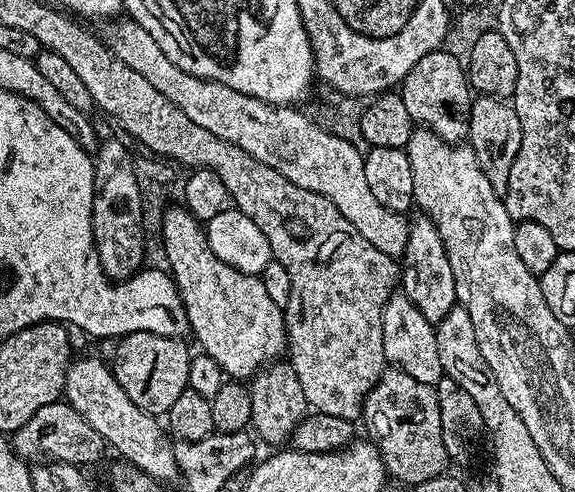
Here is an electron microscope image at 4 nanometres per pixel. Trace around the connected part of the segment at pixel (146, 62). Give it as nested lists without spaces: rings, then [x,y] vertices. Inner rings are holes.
[[[124,20],[116,34],[107,35],[106,41],[115,58],[134,68],[134,72],[146,76],[146,80],[150,80],[150,84],[170,100],[170,104],[182,108],[194,124],[206,128],[206,132],[214,132],[214,136],[230,144],[238,144],[238,148],[242,148],[242,152],[250,152],[254,160],[262,160],[262,164],[274,168],[274,172],[282,172],[290,184],[298,184],[298,188],[326,196],[326,200],[330,200],[334,208],[338,208],[338,212],[342,212],[342,216],[346,216],[346,220],[350,220],[350,224],[354,224],[354,228],[358,228],[358,232],[378,248],[378,252],[386,252],[394,259],[403,255],[409,219],[390,208],[382,208],[382,204],[374,200],[366,184],[364,154],[356,142],[348,142],[321,123],[320,127],[318,123],[311,122],[300,108],[271,106],[254,96],[226,88],[226,84],[182,72],[182,68],[169,60],[162,48],[158,48],[158,40],[134,21]]]

